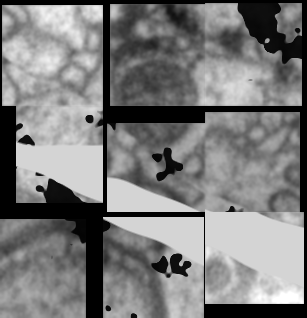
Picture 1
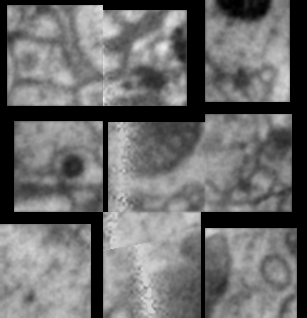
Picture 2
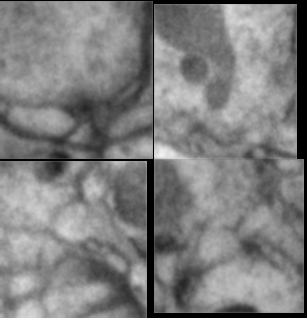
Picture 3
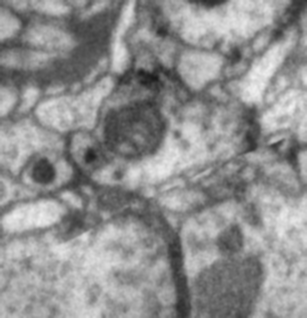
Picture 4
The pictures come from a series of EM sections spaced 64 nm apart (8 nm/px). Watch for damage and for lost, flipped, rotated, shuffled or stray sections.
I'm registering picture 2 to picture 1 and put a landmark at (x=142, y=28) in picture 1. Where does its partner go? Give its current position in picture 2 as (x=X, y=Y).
(x=147, y=54)

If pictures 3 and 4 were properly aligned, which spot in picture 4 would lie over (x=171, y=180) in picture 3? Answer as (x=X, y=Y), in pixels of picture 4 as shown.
(x=158, y=136)

